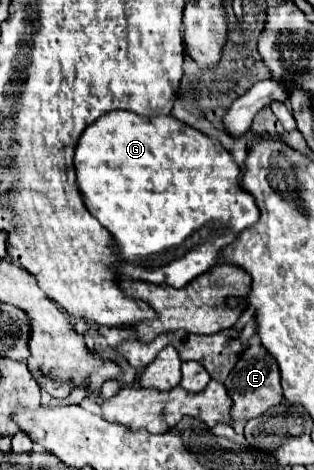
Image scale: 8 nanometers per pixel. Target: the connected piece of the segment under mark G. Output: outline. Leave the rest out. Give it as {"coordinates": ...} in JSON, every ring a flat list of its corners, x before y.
{"coordinates":[[125,111,107,113,103,119,89,125,85,129,85,133,81,135,81,139,75,147,75,171,77,171,77,183,83,193,85,207,119,243,121,257,123,257,123,265,119,267,119,273,123,279,139,279,139,281,147,281,147,283,155,283,155,285,165,283,175,289,185,287,189,281,193,281,195,277,199,277,201,273,205,273,213,265,217,265,221,259,221,251,227,245,231,245,233,241,237,241,237,237,241,235,243,229,257,223,257,205,255,205,253,197,249,197,249,193,245,193,245,189,241,189,241,181,239,181,241,171,239,171,239,165,235,163,235,159,231,157,231,153,225,151,225,147,217,139,207,137,199,129,195,129,171,115,143,117,143,115,135,115,135,113,125,113]]}

